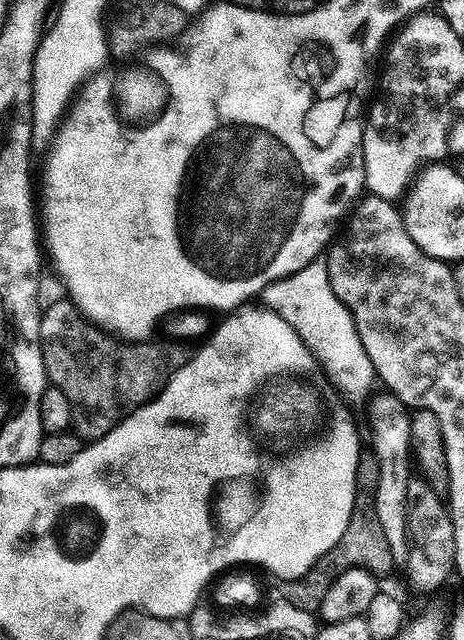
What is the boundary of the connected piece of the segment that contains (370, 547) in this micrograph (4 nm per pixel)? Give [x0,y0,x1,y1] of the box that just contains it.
[283,451,395,614]

